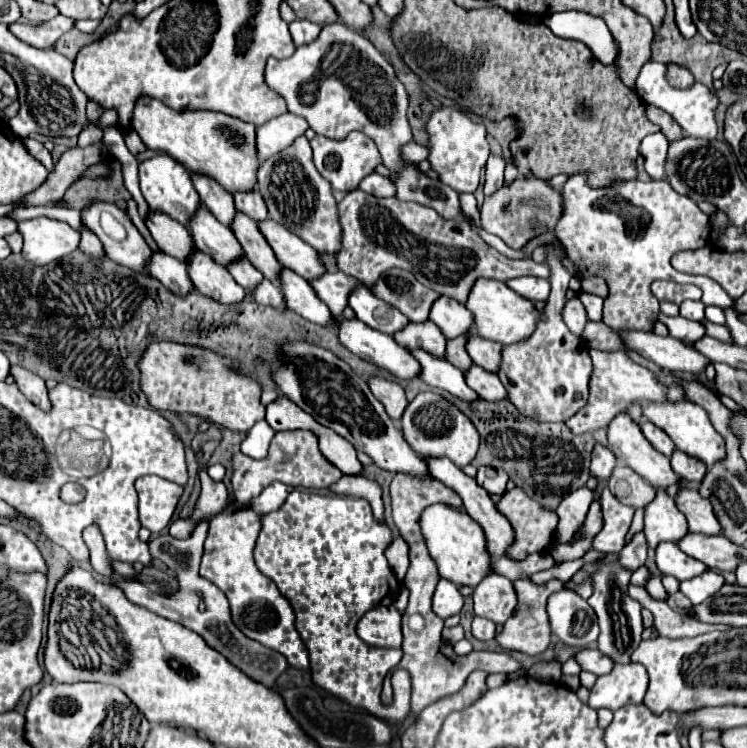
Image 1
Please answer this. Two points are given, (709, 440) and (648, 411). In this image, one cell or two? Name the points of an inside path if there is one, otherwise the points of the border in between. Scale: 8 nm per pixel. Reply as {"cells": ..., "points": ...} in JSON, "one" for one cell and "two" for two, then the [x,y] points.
{"cells":"one","points":[[671,416]]}

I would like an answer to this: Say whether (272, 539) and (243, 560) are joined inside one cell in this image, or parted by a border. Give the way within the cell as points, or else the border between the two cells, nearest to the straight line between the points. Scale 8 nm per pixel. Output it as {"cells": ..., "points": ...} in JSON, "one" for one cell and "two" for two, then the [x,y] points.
{"cells":"two","points":[[285,502],[278,510],[266,513],[262,517],[262,528],[254,549],[255,564],[259,572],[277,585]]}

